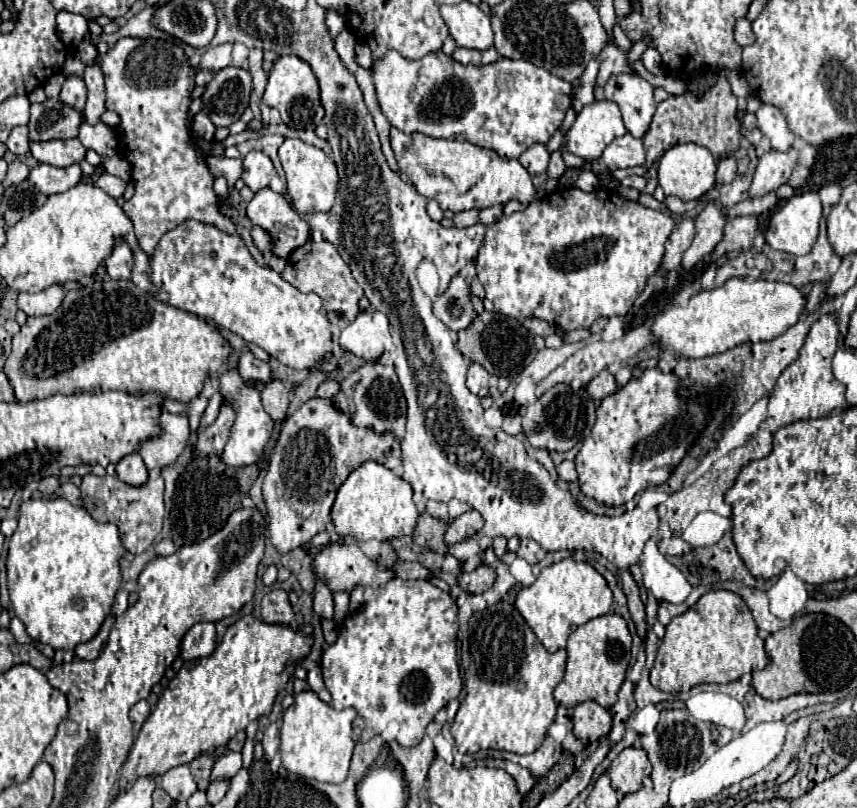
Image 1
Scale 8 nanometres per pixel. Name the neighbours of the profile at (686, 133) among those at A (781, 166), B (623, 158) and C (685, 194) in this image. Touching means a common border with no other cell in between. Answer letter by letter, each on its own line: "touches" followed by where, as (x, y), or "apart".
A: apart
B: touches (637, 165)
C: touches (691, 142)

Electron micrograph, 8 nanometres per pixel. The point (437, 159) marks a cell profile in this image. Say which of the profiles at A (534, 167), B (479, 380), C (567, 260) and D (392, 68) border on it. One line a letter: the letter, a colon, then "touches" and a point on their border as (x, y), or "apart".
A: touches (525, 167)
B: apart
C: touches (532, 202)
D: touches (455, 139)

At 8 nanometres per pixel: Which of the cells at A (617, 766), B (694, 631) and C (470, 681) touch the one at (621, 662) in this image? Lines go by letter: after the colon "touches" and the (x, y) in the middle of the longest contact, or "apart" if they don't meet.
A: apart
B: apart
C: touches (562, 678)

